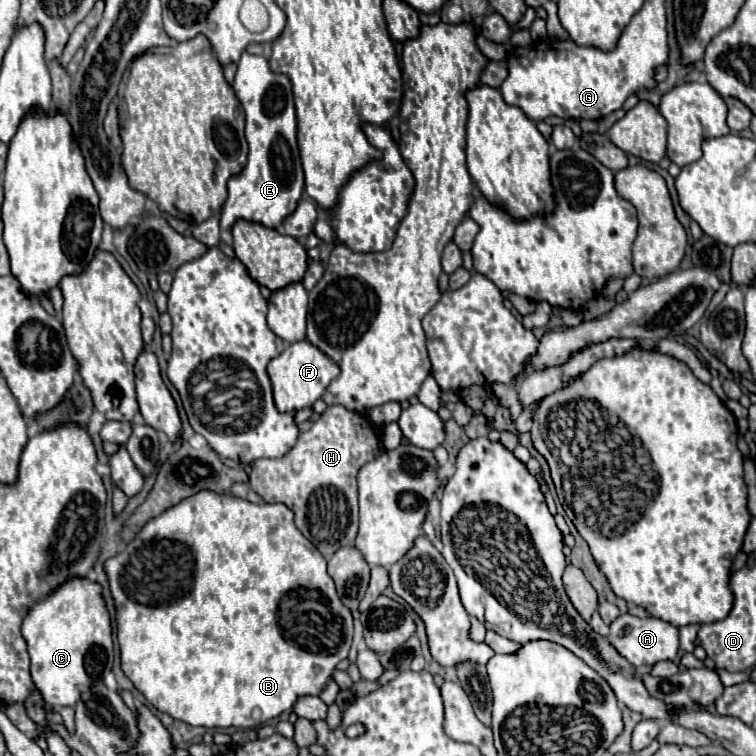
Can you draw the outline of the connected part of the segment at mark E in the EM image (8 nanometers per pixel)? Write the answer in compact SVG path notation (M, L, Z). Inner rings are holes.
M243 52L237 64L233 90L245 110L249 158L245 168L227 182L229 196L221 210L221 228L231 230L239 218L277 228L285 216L295 210L303 194L303 168L297 148L297 120L291 80L285 74L275 74L269 68L267 58Z

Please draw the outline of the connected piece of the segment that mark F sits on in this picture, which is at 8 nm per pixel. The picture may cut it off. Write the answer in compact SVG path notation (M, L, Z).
M299 340L297 344L289 344L277 358L273 358L267 366L267 372L273 382L275 406L281 412L287 412L313 406L323 396L329 382L339 376L339 366L335 364L335 360L325 356L317 346L309 344L309 340Z

